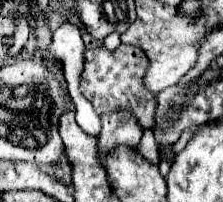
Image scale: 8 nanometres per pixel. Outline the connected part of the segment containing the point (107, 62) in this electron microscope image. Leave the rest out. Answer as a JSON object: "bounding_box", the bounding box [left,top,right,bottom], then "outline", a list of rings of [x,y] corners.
{"bounding_box":[81,45,157,131],"outline":[[[119,45],[115,51],[101,47],[85,49],[85,69],[81,73],[81,93],[91,101],[97,115],[109,115],[119,111],[129,111],[143,131],[155,131],[155,113],[157,101],[155,95],[143,85],[143,77],[149,69],[149,61],[139,47]]]}

